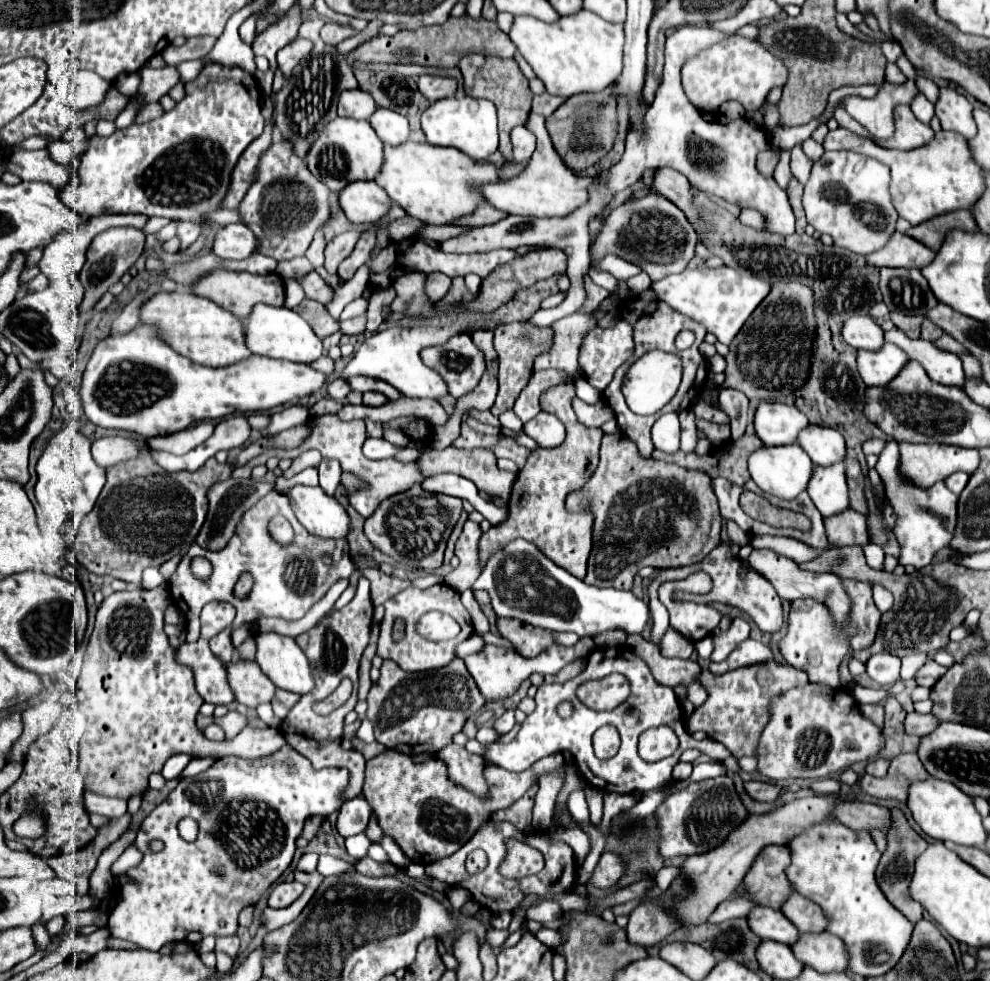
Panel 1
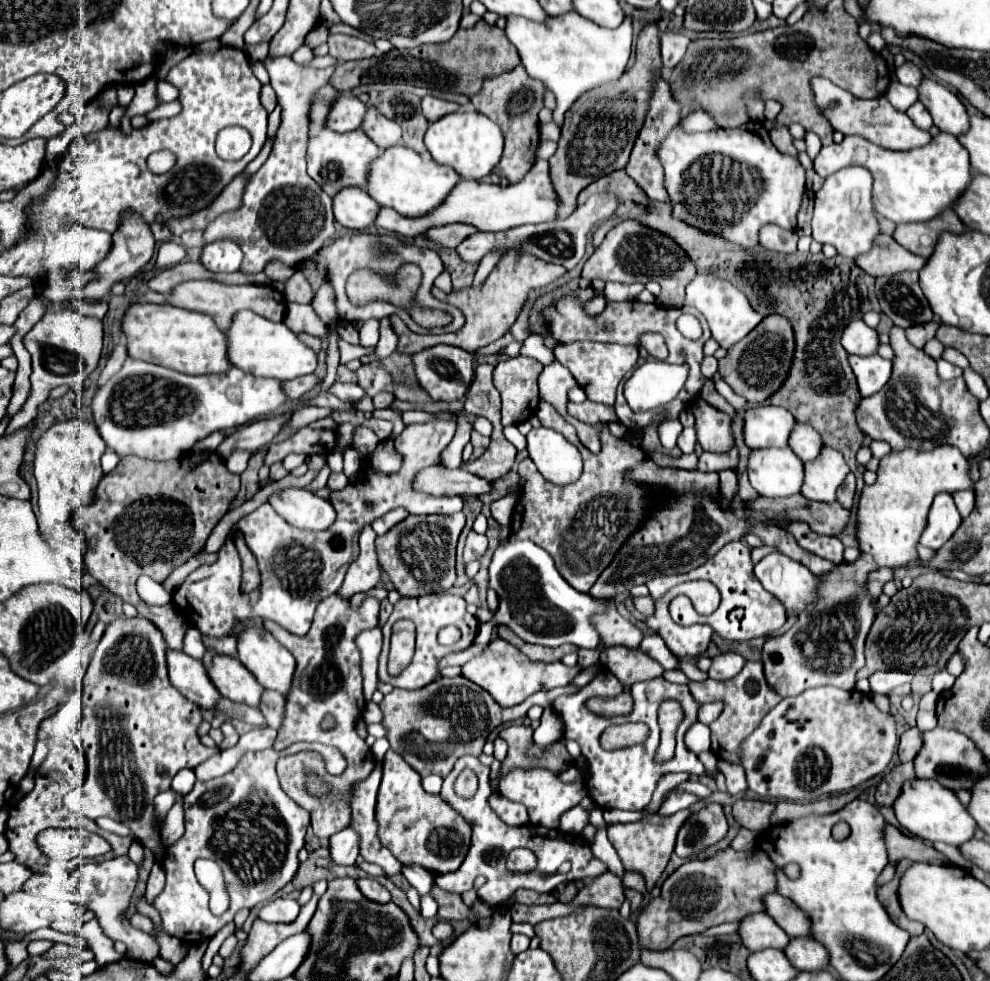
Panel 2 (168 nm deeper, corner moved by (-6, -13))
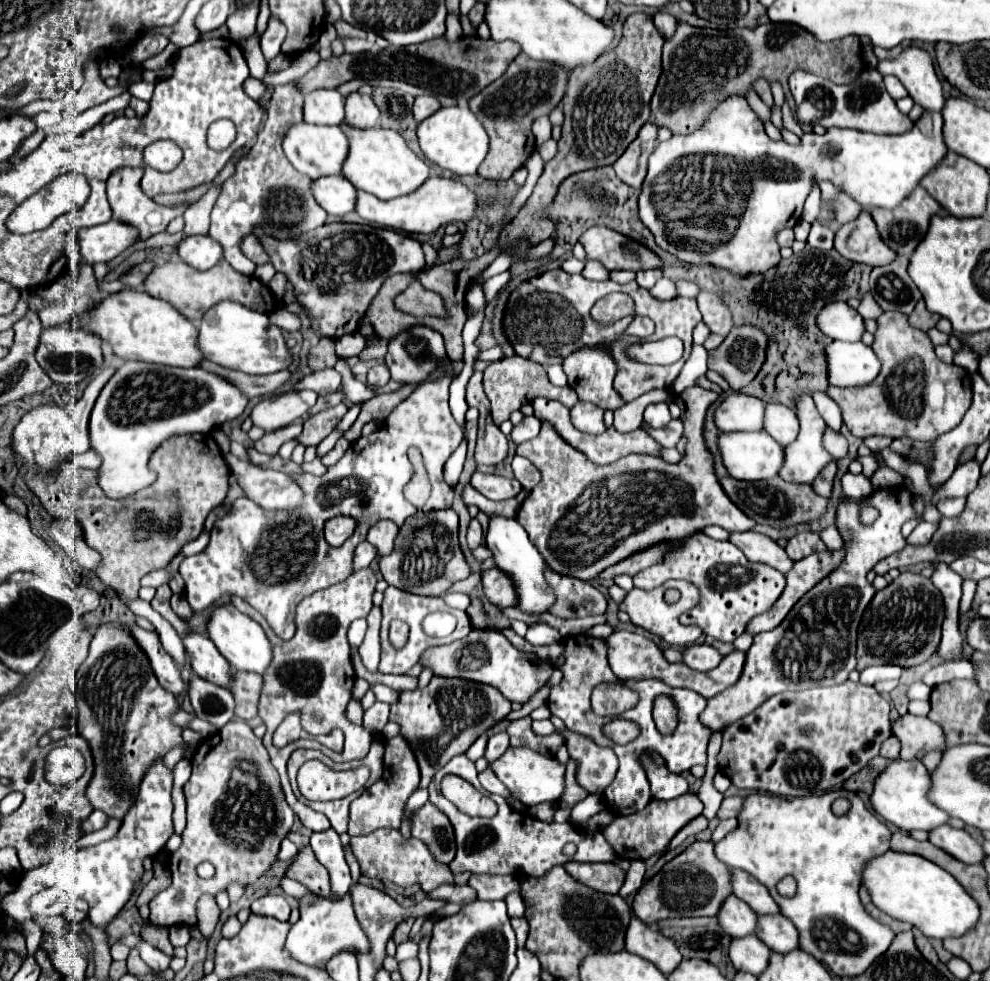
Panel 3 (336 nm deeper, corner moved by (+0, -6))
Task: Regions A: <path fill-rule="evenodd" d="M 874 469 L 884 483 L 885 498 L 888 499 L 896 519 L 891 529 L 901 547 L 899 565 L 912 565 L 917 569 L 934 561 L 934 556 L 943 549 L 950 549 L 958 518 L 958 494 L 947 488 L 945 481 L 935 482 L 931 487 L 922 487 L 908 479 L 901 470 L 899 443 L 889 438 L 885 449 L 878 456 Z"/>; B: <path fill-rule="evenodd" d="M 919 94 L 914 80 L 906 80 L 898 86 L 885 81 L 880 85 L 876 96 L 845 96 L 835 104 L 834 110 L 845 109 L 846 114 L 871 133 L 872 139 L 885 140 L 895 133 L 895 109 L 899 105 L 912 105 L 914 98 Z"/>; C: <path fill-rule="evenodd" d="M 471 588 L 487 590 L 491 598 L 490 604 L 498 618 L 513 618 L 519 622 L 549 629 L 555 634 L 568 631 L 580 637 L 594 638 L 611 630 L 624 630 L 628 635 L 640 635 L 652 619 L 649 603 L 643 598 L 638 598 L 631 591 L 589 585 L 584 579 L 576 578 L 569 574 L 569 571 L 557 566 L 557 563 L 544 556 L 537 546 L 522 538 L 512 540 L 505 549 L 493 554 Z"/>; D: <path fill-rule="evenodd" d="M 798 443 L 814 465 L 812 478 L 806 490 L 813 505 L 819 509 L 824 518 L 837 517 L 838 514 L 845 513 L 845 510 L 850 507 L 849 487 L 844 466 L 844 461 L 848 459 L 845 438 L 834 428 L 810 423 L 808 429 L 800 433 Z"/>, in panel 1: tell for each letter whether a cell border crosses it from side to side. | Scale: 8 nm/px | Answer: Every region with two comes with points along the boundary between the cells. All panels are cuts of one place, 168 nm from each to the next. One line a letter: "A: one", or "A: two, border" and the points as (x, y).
A: one
B: one
C: one
D: two, border (843, 463), (839, 461), (827, 466), (814, 465)

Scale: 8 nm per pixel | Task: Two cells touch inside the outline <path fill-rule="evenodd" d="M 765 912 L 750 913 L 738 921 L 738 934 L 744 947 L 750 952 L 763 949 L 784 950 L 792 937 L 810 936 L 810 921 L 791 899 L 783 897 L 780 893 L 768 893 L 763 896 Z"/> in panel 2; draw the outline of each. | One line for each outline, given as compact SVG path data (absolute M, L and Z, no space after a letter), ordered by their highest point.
M768 893L763 896L765 912L775 921L789 938L810 936L810 921L791 899L783 897L780 893Z
M767 912L750 913L738 921L738 934L744 947L750 952L763 949L784 950L790 938Z

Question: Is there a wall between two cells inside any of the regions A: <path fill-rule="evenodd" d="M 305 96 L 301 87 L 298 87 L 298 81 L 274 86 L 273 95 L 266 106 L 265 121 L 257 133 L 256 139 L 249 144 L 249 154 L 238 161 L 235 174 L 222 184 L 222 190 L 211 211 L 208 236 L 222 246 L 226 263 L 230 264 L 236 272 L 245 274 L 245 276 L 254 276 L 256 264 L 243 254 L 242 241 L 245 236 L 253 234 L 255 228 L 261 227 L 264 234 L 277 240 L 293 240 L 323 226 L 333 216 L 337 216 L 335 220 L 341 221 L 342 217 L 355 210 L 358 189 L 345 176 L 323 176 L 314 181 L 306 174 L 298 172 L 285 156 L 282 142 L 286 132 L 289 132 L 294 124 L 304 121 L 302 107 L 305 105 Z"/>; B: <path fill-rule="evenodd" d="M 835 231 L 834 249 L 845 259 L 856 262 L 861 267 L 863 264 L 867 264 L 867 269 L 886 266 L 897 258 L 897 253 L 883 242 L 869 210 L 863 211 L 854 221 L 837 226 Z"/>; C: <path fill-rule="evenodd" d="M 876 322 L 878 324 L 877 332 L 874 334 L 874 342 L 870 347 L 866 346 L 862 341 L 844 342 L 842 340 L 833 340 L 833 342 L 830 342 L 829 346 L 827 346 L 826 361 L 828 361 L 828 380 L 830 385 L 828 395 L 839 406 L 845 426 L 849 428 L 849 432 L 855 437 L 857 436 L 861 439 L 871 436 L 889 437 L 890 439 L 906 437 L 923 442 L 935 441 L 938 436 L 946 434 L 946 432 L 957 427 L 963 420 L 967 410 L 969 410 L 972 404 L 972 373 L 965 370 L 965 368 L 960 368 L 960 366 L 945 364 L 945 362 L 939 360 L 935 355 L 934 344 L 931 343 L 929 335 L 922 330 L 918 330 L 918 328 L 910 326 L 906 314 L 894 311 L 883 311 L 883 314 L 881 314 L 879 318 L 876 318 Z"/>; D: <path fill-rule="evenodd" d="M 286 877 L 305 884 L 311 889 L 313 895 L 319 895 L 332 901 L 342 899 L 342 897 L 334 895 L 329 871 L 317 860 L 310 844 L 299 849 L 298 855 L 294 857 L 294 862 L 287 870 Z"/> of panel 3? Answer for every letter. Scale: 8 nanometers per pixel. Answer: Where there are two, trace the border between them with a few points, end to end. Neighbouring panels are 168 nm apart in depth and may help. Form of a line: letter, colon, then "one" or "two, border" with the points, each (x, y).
A: two, border (313, 180), (311, 185), (313, 198), (329, 217)
B: one
C: two, border (869, 347), (880, 362), (876, 377), (864, 385), (830, 386)
D: one

